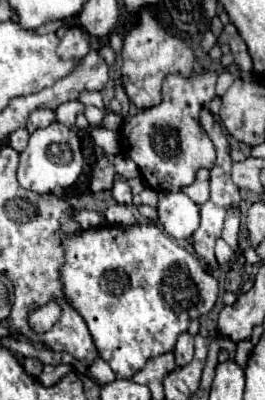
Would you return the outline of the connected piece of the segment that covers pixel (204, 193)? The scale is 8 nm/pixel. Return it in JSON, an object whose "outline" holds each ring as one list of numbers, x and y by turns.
{"outline":[[202,170,202,172,198,172,196,180,190,186,184,186,182,188,182,192,186,196,190,196,196,204,204,204,210,198,208,184,210,184,210,174,208,174,208,170]]}

